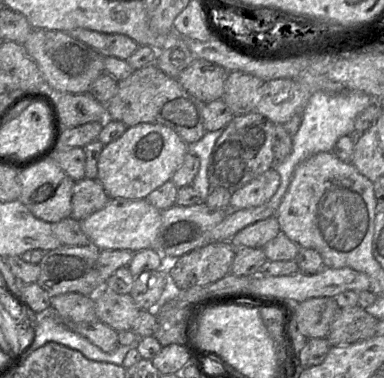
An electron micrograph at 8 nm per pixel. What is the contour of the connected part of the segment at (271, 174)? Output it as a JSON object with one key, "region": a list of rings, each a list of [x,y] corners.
{"region":[[[274,168],[231,194],[229,210],[253,208],[266,204],[276,192],[280,177]]]}

